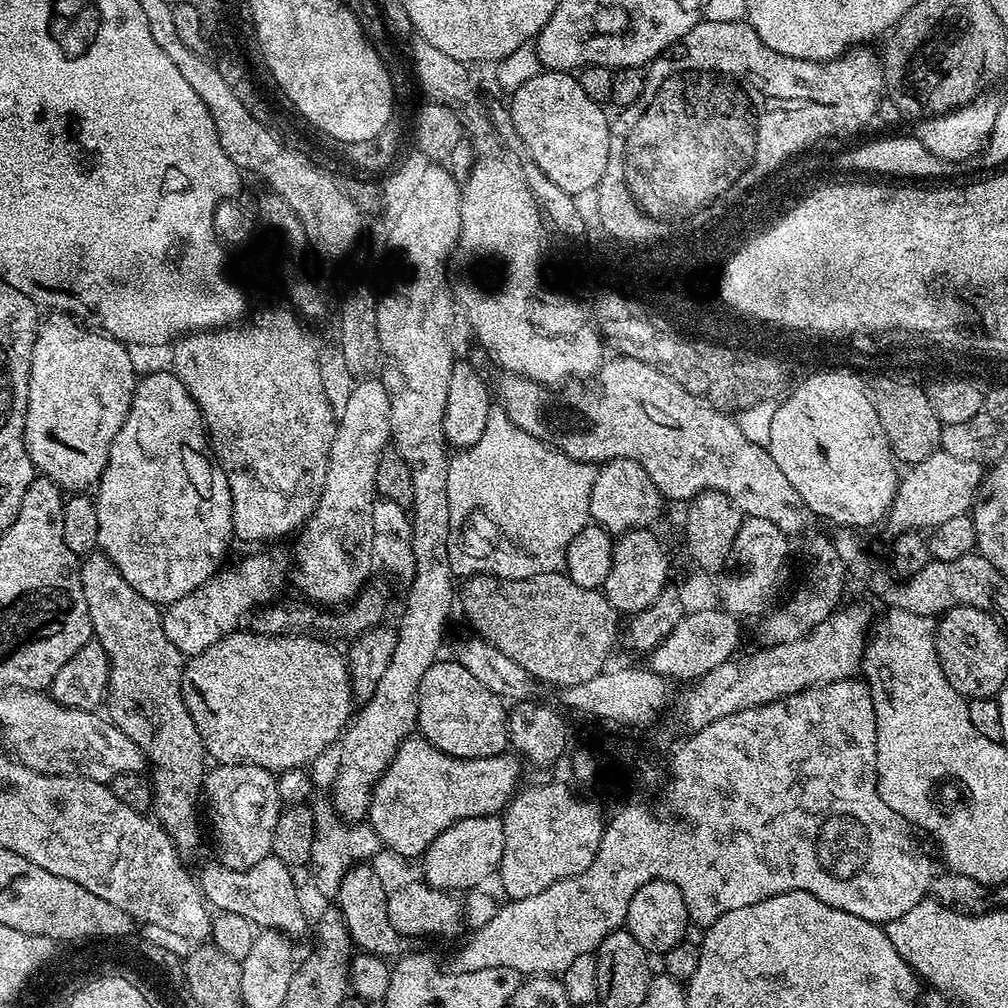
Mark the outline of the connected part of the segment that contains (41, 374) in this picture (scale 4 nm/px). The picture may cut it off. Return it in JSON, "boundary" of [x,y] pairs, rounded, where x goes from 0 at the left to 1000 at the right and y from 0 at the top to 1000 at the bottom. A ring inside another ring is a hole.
{"boundary":[[[53,309],[39,318],[30,363],[24,441],[37,469],[55,478],[64,489],[79,490],[90,485],[103,468],[109,442],[117,427],[121,427],[121,419],[125,419],[137,380],[137,368],[127,349],[130,348],[112,333],[92,327],[63,310]]]}

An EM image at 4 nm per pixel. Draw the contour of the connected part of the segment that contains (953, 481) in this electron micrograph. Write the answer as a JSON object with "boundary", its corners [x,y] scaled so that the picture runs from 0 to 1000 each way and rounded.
{"boundary":[[[929,447],[919,454],[919,458],[911,458],[900,465],[901,468],[892,473],[889,481],[889,493],[885,495],[879,520],[886,524],[886,529],[906,526],[926,526],[933,519],[957,510],[963,505],[968,487],[972,485],[972,477],[976,475],[977,465],[973,457],[946,454],[946,450]]]}

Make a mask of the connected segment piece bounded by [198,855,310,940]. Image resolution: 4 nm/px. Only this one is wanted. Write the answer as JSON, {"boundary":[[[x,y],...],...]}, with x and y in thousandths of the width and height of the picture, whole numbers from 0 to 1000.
{"boundary":[[[272,848],[265,849],[244,864],[234,864],[224,860],[217,853],[211,853],[196,865],[196,876],[211,902],[238,907],[253,920],[281,925],[289,932],[296,933],[296,930],[303,927],[305,921],[307,924],[308,913],[306,917],[296,893],[296,885],[289,865],[291,865],[289,860]]]}

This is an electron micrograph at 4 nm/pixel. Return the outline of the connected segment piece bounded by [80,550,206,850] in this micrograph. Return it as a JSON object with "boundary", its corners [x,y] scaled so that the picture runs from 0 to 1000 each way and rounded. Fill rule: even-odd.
{"boundary":[[[92,546],[80,555],[79,572],[81,573],[81,589],[85,589],[85,605],[89,609],[92,632],[99,638],[107,654],[107,686],[105,688],[105,702],[107,698],[107,706],[105,705],[106,713],[112,722],[121,724],[121,728],[125,728],[125,732],[132,734],[143,745],[143,753],[149,759],[149,766],[151,762],[151,770],[149,769],[151,801],[149,806],[155,816],[160,817],[166,823],[167,829],[175,836],[176,841],[180,843],[194,841],[198,837],[198,817],[194,814],[194,797],[197,794],[199,797],[200,794],[200,783],[204,769],[204,761],[202,762],[204,747],[202,745],[202,734],[196,728],[196,720],[192,720],[190,705],[183,699],[183,689],[179,684],[179,675],[183,672],[185,653],[179,648],[177,641],[173,641],[173,637],[169,637],[169,633],[165,633],[165,625],[161,625],[163,612],[160,604],[156,600],[150,599],[145,593],[141,593],[141,589],[137,589],[137,585],[133,585],[133,581],[129,581],[129,577],[125,577],[125,573],[121,573],[121,569],[117,569],[117,562],[113,562],[113,558],[109,558],[109,554],[104,552],[102,548]]]}

